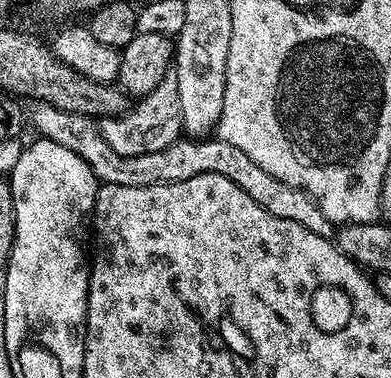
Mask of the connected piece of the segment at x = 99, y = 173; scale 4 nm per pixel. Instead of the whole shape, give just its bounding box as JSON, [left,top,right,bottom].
[28,102,332,237]

